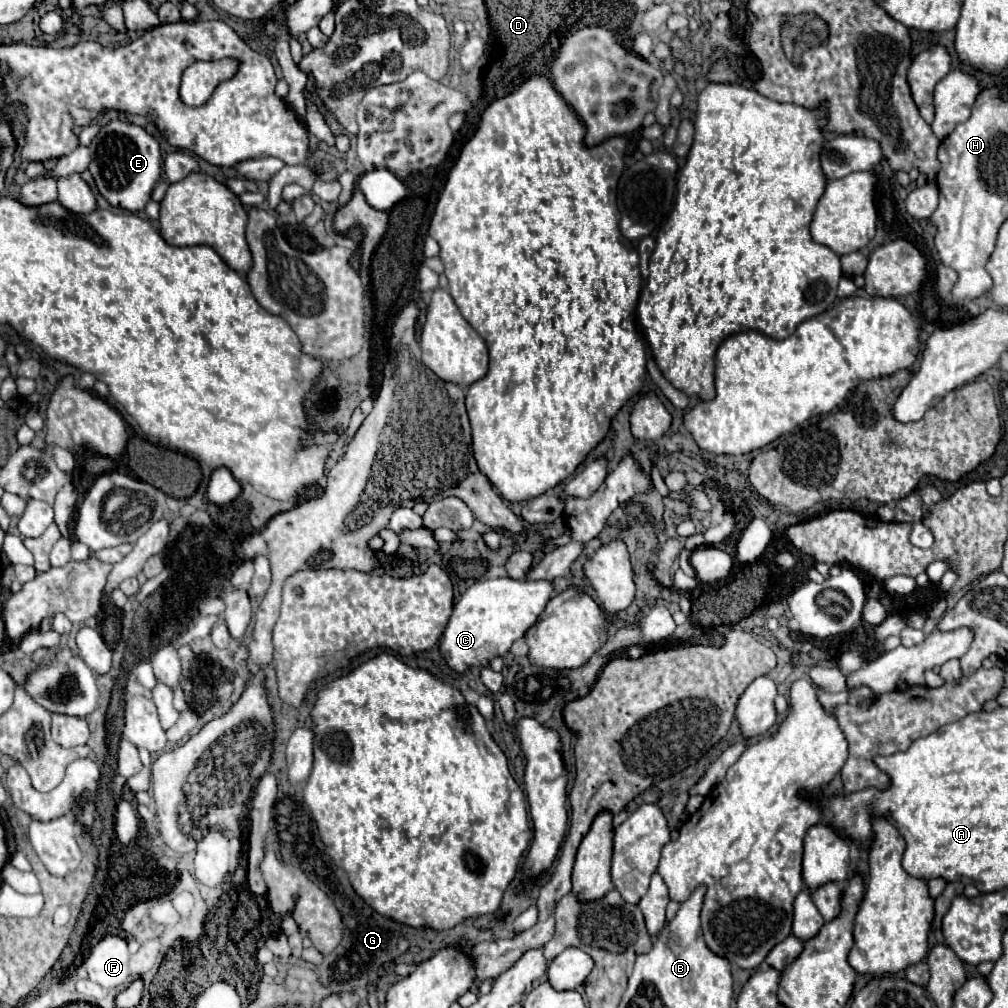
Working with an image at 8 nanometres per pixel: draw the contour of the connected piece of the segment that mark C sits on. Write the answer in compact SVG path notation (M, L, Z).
M509 577L483 579L473 583L459 601L453 605L453 613L445 623L439 653L443 661L457 673L469 667L485 667L491 659L503 657L515 639L537 621L551 597L551 581L515 581Z

